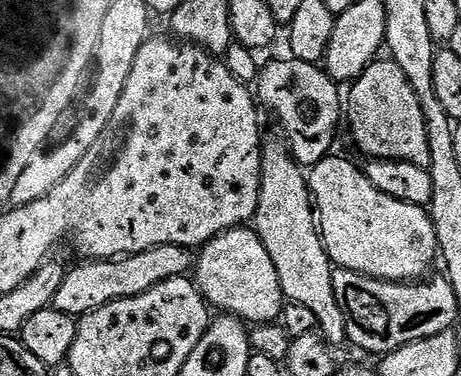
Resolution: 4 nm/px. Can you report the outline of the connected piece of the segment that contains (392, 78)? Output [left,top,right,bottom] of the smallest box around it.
[347,58,431,168]

